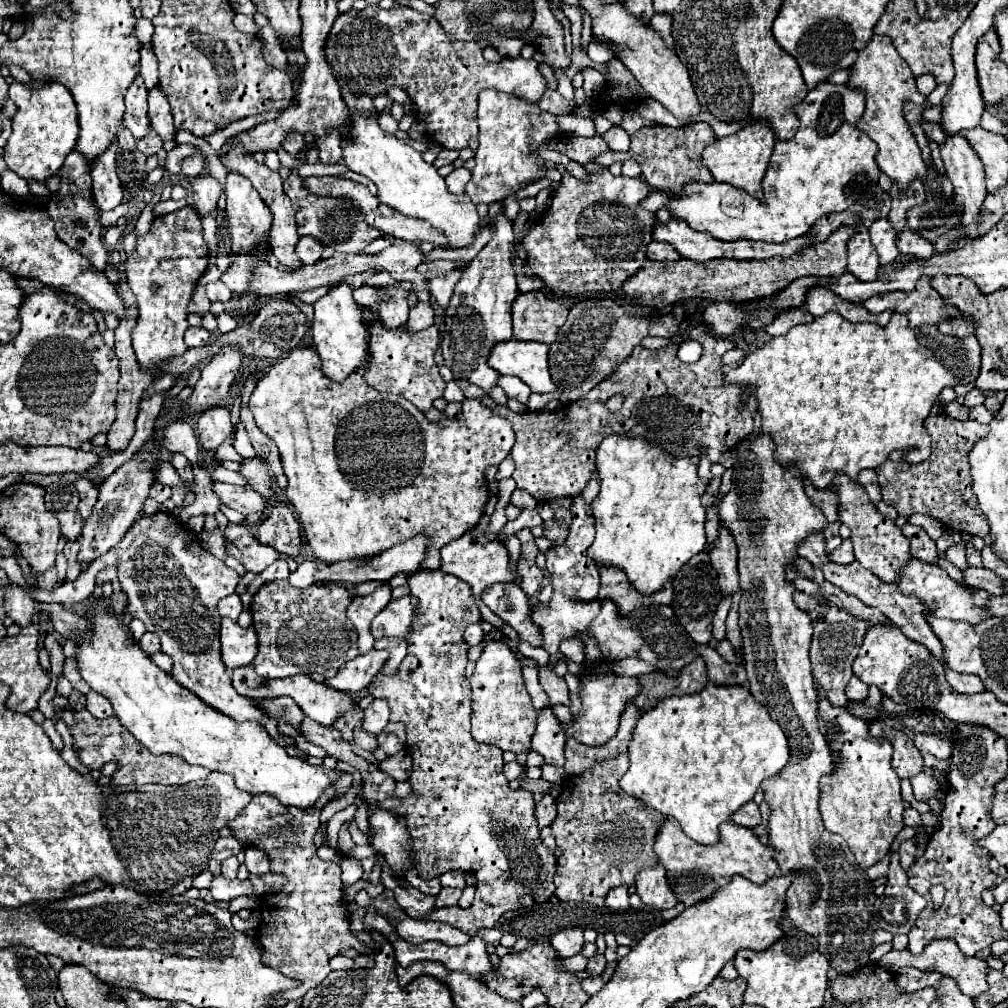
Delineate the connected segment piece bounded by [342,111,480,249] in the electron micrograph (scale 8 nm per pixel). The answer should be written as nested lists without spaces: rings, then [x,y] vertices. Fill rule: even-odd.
[[[350,111],[348,117],[350,129],[342,133],[344,163],[348,169],[372,179],[382,203],[394,207],[402,215],[430,221],[436,229],[444,231],[454,249],[470,245],[480,231],[480,217],[468,195],[452,195],[436,167],[428,165],[416,149],[396,139],[392,133],[382,131],[378,119],[374,119],[368,111]]]

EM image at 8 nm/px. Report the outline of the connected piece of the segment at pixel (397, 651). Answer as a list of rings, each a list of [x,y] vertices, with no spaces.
[[[382,637],[382,639],[376,639],[374,647],[376,647],[376,649],[388,649],[388,651],[390,651],[388,665],[382,667],[382,673],[384,673],[384,675],[396,673],[396,665],[400,665],[400,661],[406,657],[406,639]]]

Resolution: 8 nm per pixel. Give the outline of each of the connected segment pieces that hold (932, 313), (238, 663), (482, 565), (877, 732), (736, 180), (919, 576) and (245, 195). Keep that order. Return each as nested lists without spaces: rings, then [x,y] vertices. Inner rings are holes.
[[[920,277],[918,283],[916,283],[916,289],[906,293],[906,291],[892,291],[892,293],[884,293],[884,295],[876,295],[872,299],[868,299],[864,303],[864,307],[870,311],[870,313],[882,313],[886,309],[890,311],[896,311],[896,313],[904,313],[908,317],[908,321],[918,327],[918,325],[924,325],[924,323],[932,323],[932,325],[938,325],[940,319],[948,319],[952,315],[958,315],[958,309],[956,307],[944,307],[942,305],[944,299],[940,297],[940,293],[936,289],[930,287],[930,277]]]
[[[222,619],[222,661],[228,669],[250,665],[258,653],[258,637],[254,627],[240,627],[236,621]]]
[[[472,529],[468,533],[464,533],[460,539],[454,539],[448,545],[444,545],[440,555],[442,555],[440,569],[444,569],[444,573],[448,573],[448,575],[454,575],[454,577],[466,581],[472,587],[472,593],[476,599],[480,599],[480,591],[484,591],[484,587],[488,587],[492,583],[514,581],[514,573],[510,571],[508,549],[498,541],[488,541],[478,529]]]
[[[872,721],[870,723],[870,733],[874,737],[884,737],[892,743],[891,766],[896,769],[900,779],[912,779],[914,775],[918,775],[922,771],[920,751],[914,747],[914,743],[912,743],[912,739],[908,739],[908,735],[888,727],[884,721]]]
[[[754,123],[754,125],[740,129],[734,135],[716,139],[712,145],[708,145],[704,149],[702,161],[710,169],[710,173],[714,175],[716,181],[740,187],[746,193],[750,193],[752,197],[760,199],[762,197],[762,177],[768,169],[774,143],[776,143],[776,137],[774,137],[772,127],[766,123]]]
[[[910,559],[902,569],[898,577],[898,587],[904,591],[904,595],[916,595],[924,605],[936,605],[936,611],[932,615],[948,617],[948,619],[964,619],[968,623],[978,623],[980,619],[988,617],[988,611],[984,609],[984,603],[988,601],[988,593],[976,589],[974,593],[966,591],[960,583],[948,577],[948,573],[938,567],[938,565],[926,565],[926,563],[916,563]]]
[[[230,171],[226,177],[226,185],[224,185],[224,193],[226,193],[226,219],[228,219],[228,231],[232,235],[232,251],[234,253],[242,253],[248,255],[252,251],[252,247],[260,241],[260,239],[268,239],[268,231],[272,225],[272,213],[270,209],[264,205],[264,201],[260,199],[258,191],[252,187],[252,183],[240,175]]]

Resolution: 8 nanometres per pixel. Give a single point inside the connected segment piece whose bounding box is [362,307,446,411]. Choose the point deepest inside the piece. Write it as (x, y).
(408, 358)

